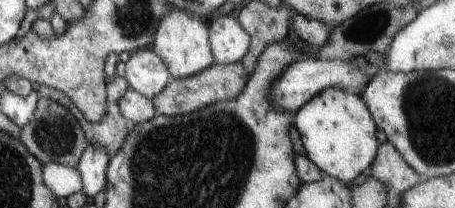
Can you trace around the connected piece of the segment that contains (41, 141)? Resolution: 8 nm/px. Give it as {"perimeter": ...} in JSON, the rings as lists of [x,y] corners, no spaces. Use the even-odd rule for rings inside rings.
{"perimeter":[[[38,98],[31,118],[20,128],[19,139],[43,166],[59,163],[67,168],[76,168],[81,152],[87,146],[87,139],[77,120],[69,114],[67,108],[49,98]]]}

